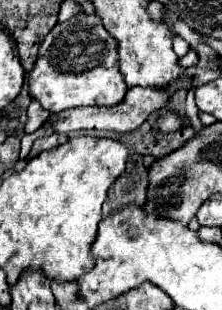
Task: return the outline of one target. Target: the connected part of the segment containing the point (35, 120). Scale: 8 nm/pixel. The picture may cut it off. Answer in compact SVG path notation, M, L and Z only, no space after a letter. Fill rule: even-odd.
M32 101L28 107L28 121L24 125L24 133L34 133L36 129L40 129L46 123L48 117L50 117L50 113L46 113L46 109L42 109L42 105Z

